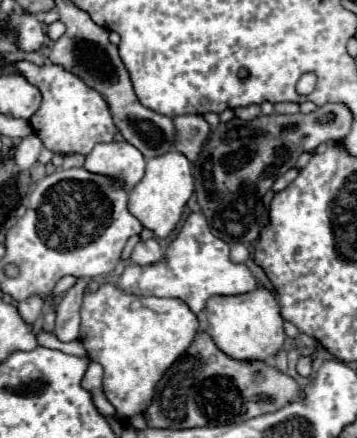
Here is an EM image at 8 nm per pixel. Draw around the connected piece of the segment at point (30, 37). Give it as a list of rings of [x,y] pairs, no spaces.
[[[12,14],[10,16],[10,30],[18,36],[18,44],[26,52],[38,50],[46,42],[44,28],[34,14],[20,14],[20,16]]]

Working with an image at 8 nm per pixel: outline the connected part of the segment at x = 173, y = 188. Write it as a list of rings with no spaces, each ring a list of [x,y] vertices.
[[[170,150],[166,154],[146,160],[144,178],[130,190],[128,210],[132,210],[132,214],[142,222],[144,228],[150,228],[158,238],[166,238],[182,218],[182,210],[192,192],[194,192],[194,178],[190,160],[182,152]]]

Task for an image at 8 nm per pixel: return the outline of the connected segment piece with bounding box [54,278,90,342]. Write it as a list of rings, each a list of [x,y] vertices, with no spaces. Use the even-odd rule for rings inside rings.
[[[76,278],[74,286],[60,298],[56,308],[56,330],[54,334],[62,342],[70,342],[78,338],[80,332],[80,306],[84,298],[84,290],[88,286],[88,278]]]

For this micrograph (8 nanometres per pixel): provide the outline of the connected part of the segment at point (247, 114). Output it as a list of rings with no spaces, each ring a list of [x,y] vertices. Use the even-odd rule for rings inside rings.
[[[258,104],[240,106],[240,108],[236,108],[234,112],[236,112],[236,116],[238,116],[238,118],[242,118],[242,120],[252,120],[252,118],[260,116],[260,106],[258,106]]]

